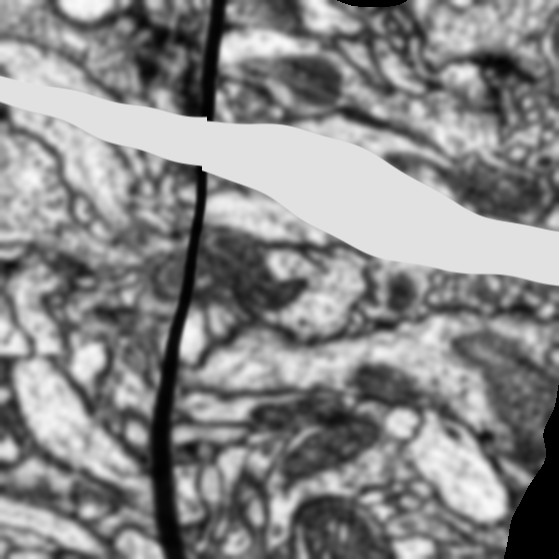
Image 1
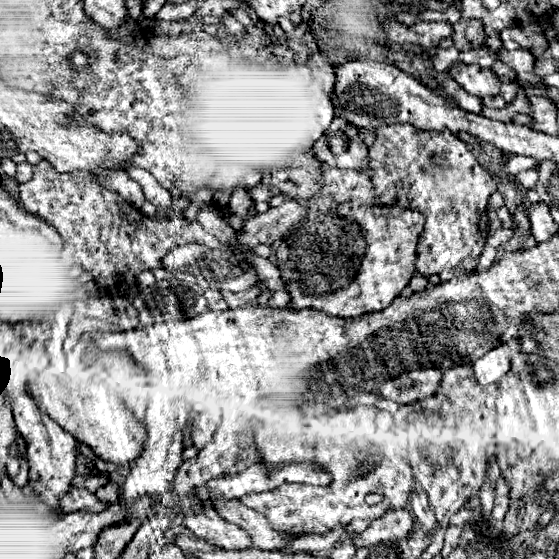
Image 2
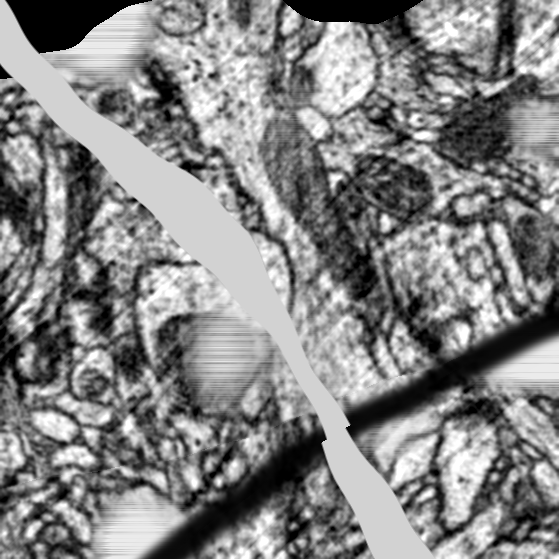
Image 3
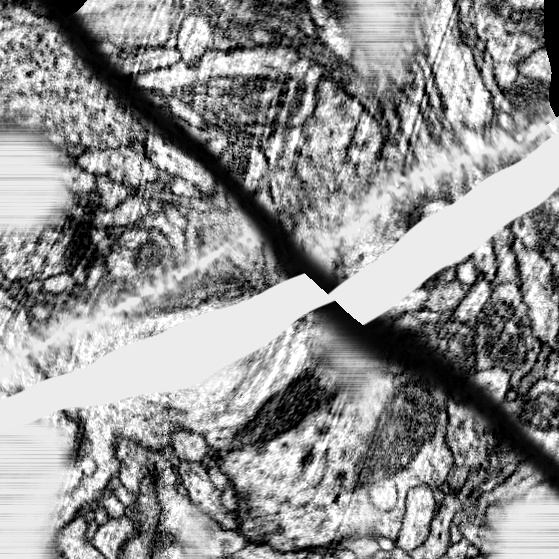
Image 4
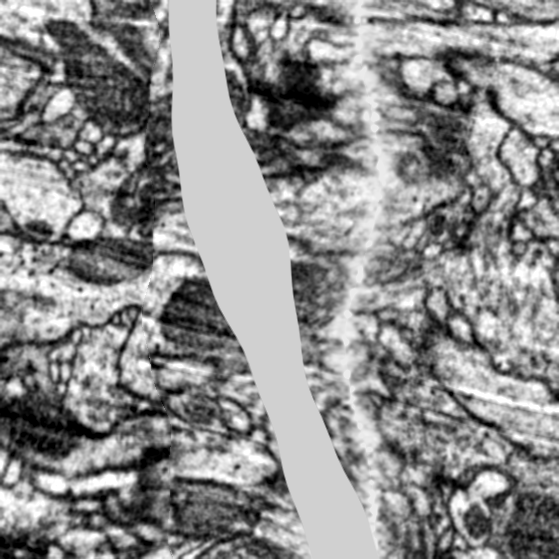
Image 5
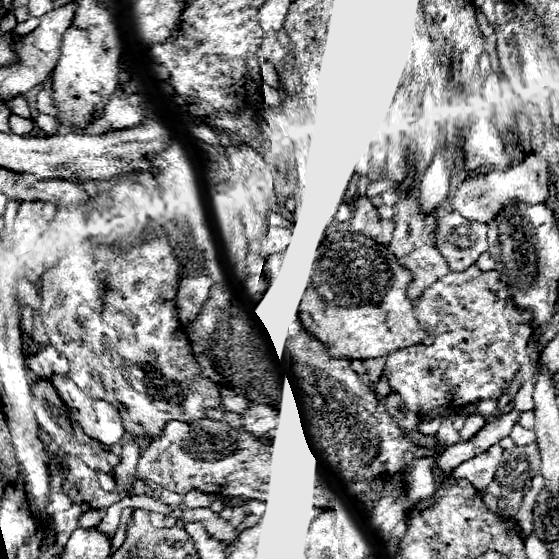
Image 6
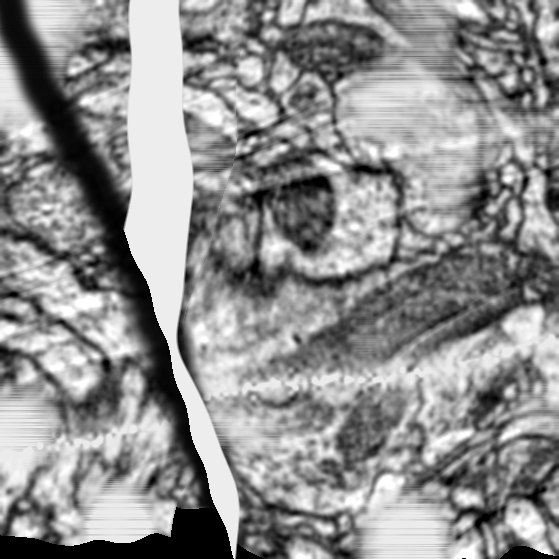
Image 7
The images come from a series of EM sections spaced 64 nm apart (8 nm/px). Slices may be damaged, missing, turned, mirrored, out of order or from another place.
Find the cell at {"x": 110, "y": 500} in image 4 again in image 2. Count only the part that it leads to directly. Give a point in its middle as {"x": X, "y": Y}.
{"x": 111, "y": 493}

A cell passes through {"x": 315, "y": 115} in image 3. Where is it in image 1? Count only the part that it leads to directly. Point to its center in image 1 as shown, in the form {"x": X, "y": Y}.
{"x": 400, "y": 423}

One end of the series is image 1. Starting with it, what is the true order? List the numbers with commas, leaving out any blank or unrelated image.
1, 5, 3, 2, 6, 7, 4

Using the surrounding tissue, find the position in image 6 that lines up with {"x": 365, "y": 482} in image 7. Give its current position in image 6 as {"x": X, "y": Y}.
{"x": 106, "y": 389}

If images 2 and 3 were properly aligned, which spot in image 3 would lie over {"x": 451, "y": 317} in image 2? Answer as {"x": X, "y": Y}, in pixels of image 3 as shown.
{"x": 280, "y": 171}

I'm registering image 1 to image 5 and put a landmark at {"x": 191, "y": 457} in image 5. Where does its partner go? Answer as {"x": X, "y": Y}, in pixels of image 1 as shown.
{"x": 282, "y": 62}

